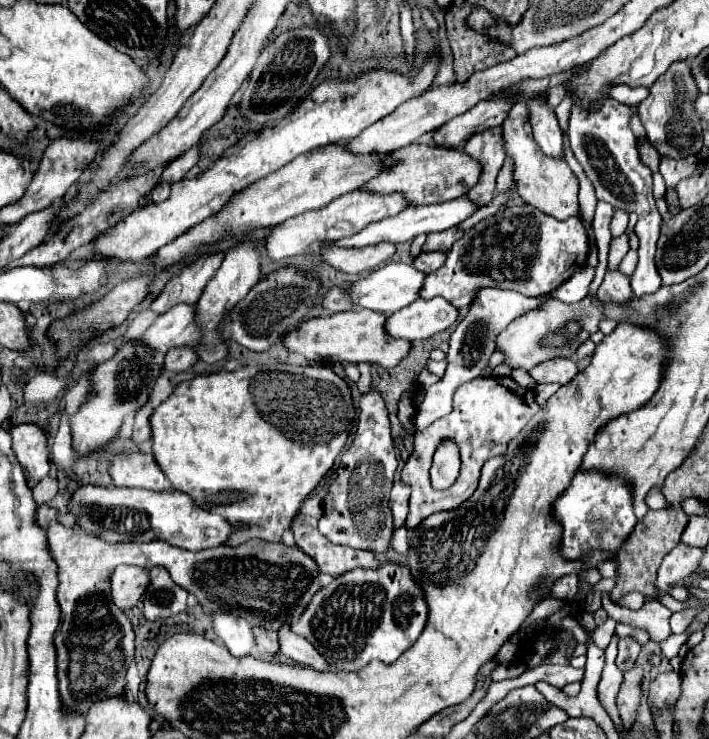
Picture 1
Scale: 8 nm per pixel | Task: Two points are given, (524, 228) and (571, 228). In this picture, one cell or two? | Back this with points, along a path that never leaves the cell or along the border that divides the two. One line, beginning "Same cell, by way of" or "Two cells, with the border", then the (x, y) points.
Same cell, by way of (540, 219), (550, 233), (568, 235)

